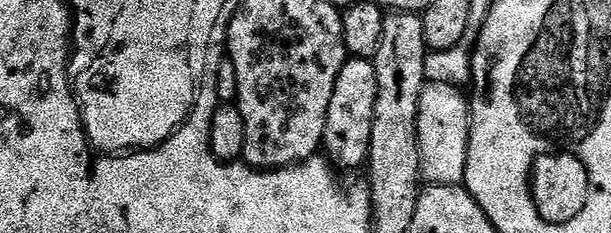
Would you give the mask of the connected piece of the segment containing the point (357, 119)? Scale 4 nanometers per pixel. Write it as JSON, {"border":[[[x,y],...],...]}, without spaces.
{"border":[[[349,58],[338,73],[334,97],[330,97],[330,113],[326,117],[323,150],[337,168],[363,168],[368,161],[368,146],[374,133],[374,105],[378,101],[378,73],[371,59]]]}

